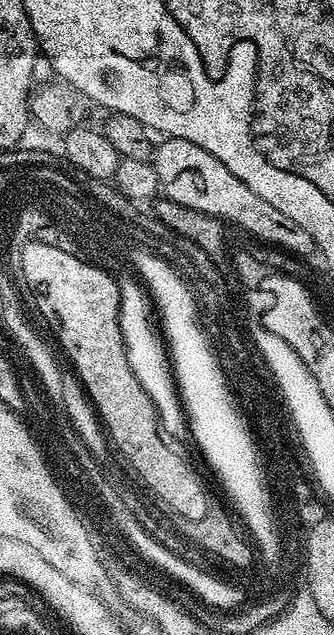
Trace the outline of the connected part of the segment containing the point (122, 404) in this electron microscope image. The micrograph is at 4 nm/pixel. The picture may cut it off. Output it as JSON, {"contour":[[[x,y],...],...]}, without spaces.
{"contour":[[[26,241],[22,247],[22,277],[34,290],[34,299],[38,302],[39,309],[48,318],[54,319],[55,325],[58,326],[58,339],[62,342],[67,357],[74,362],[73,374],[81,380],[109,442],[122,443],[122,447],[117,451],[119,454],[128,451],[130,455],[136,455],[138,467],[146,471],[146,480],[154,483],[154,487],[162,491],[164,498],[170,499],[172,505],[170,511],[178,513],[179,520],[185,521],[188,518],[198,517],[200,515],[198,503],[205,499],[206,487],[198,480],[197,473],[190,471],[189,465],[174,451],[176,449],[166,445],[167,440],[160,432],[158,410],[154,408],[154,403],[148,397],[144,385],[140,385],[136,373],[132,373],[132,365],[128,361],[126,352],[126,342],[122,336],[122,326],[118,320],[120,287],[116,279],[114,283],[113,277],[103,271],[101,266],[97,265],[93,270],[80,267],[76,257],[63,255],[63,250],[53,248],[52,245],[33,241]]]}

